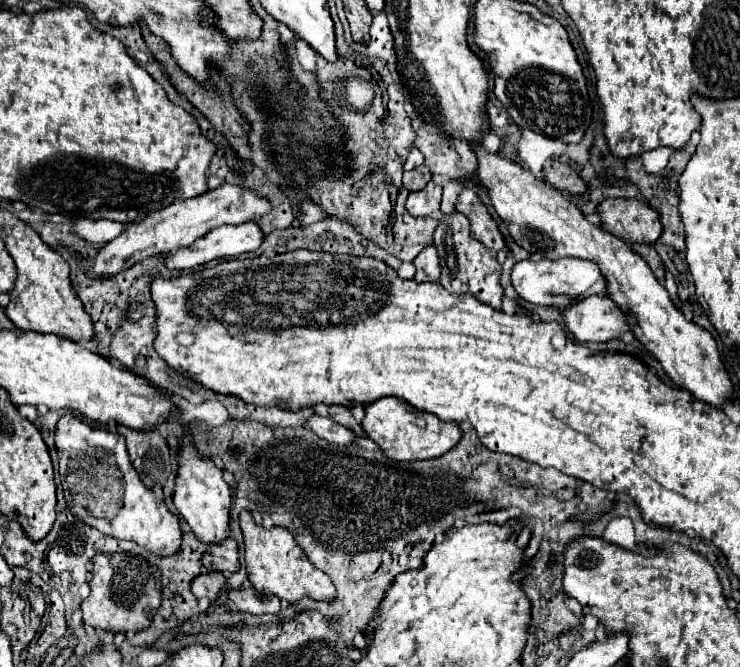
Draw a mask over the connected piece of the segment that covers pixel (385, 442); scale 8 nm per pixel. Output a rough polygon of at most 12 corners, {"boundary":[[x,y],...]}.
{"boundary":[[387,396],[361,426],[389,458],[439,458],[461,440],[457,422]]}

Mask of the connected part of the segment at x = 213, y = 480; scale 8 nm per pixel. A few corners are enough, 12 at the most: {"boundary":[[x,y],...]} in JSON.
{"boundary":[[185,436],[173,502],[207,546],[229,538],[223,472]]}

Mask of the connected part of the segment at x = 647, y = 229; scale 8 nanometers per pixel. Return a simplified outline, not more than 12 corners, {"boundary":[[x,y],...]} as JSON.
{"boundary":[[607,198],[601,228],[655,244],[663,234],[657,210],[639,200]]}

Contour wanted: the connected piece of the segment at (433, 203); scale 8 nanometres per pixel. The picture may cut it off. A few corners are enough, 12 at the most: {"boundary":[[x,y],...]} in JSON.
{"boundary":[[433,180],[411,192],[405,208],[413,216],[439,216],[443,188]]}

